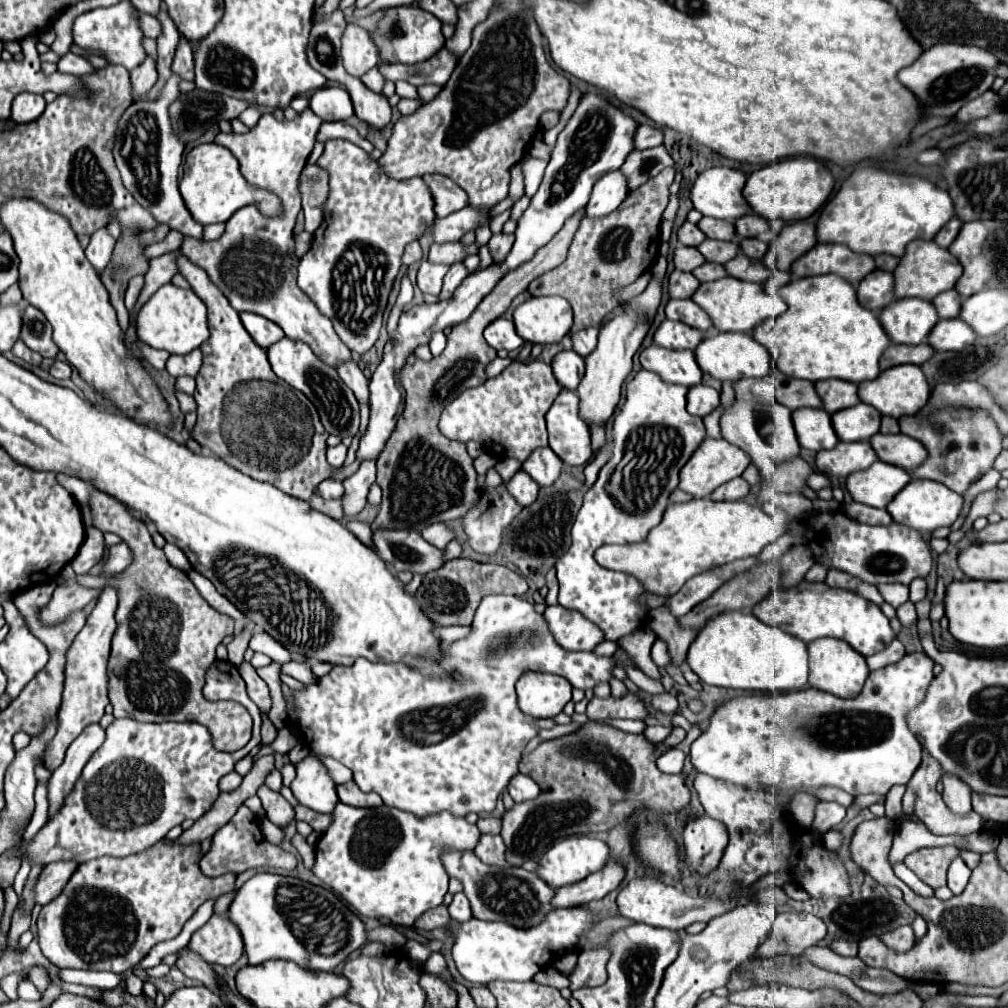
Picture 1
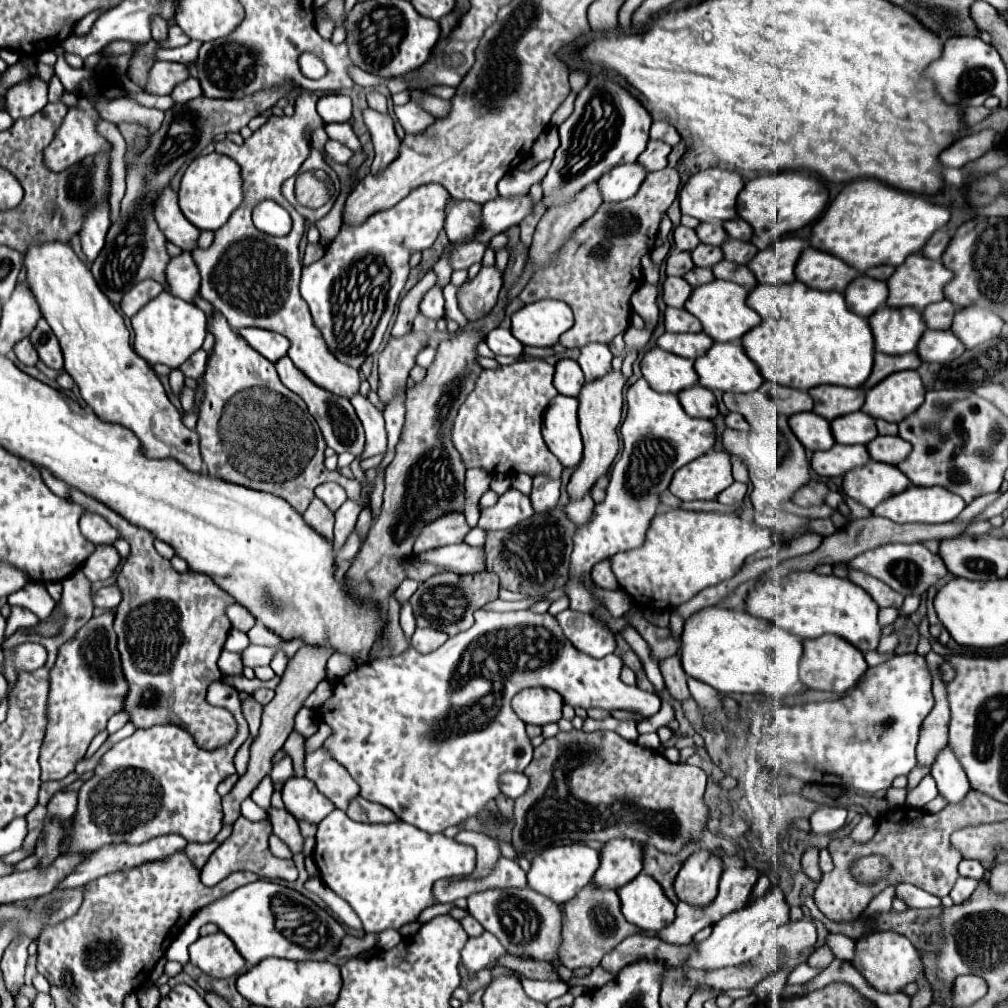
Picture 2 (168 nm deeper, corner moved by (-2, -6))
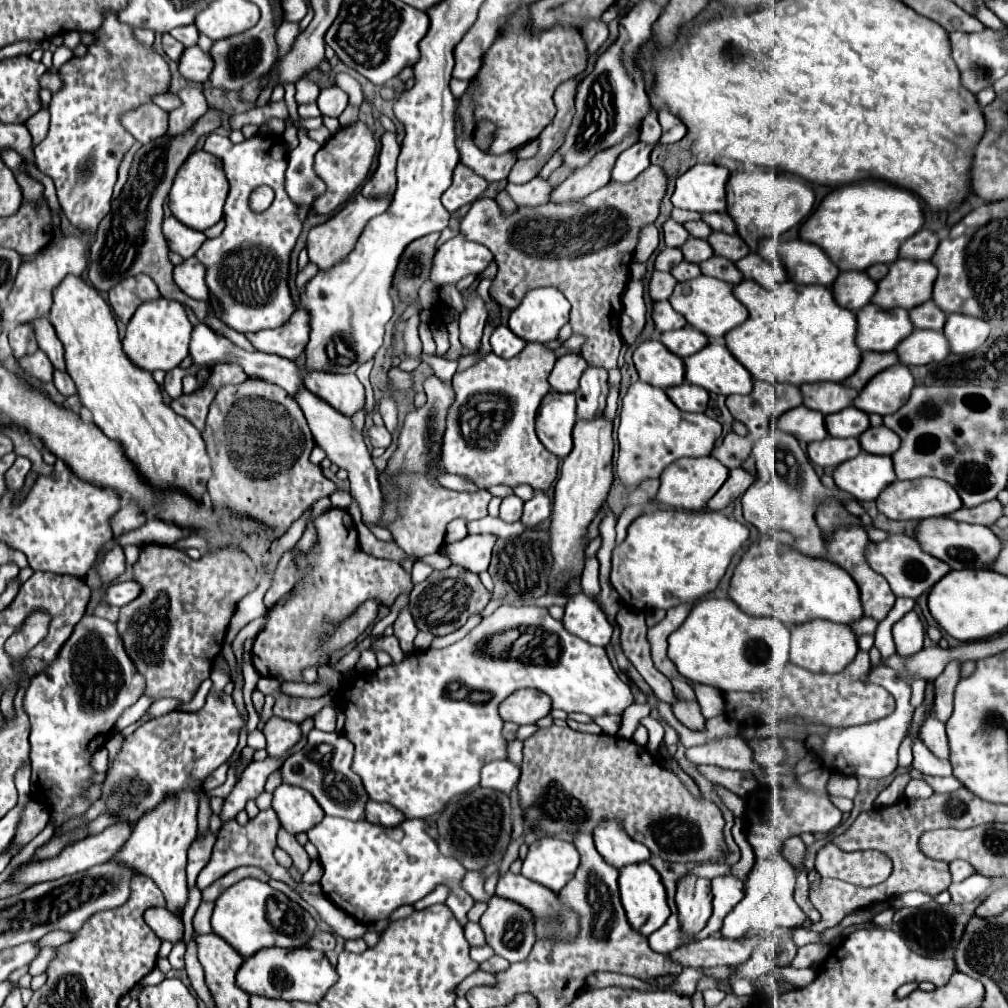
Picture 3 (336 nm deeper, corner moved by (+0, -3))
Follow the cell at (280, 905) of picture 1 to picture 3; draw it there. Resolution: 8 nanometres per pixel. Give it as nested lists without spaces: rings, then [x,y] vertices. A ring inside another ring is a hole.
[[[243,879],[223,891],[215,901],[211,927],[213,933],[223,937],[245,959],[265,947],[307,947],[309,939],[319,931],[317,921],[299,903],[291,901],[285,893],[275,891],[259,879]]]

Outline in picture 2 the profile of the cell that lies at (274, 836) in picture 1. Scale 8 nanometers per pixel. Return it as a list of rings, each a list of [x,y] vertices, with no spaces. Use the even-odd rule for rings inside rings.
[[[275,834],[271,836],[269,844],[271,844],[271,852],[273,852],[277,858],[291,858],[291,856],[293,856],[293,854],[291,854],[291,850],[287,848],[287,844],[285,844],[285,842],[281,842]]]

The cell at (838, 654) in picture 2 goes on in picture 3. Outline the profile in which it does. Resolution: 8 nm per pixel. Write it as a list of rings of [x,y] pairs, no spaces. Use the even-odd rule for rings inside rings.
[[[811,621],[809,625],[791,627],[791,663],[811,673],[841,673],[857,655],[857,635],[845,625],[833,625],[831,621]]]

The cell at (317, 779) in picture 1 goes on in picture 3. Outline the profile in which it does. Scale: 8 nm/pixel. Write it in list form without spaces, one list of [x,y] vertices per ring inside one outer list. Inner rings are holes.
[[[287,783],[275,789],[273,809],[277,811],[281,825],[295,835],[301,831],[309,831],[325,817],[323,809],[319,807],[319,803],[311,793]]]

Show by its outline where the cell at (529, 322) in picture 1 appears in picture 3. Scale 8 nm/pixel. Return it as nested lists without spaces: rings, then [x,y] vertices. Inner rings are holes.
[[[555,287],[533,289],[521,305],[511,311],[509,329],[527,343],[557,339],[559,329],[569,321],[571,305]]]

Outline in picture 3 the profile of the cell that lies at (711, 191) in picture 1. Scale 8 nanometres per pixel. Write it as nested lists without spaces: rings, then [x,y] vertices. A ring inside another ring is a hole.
[[[697,163],[675,181],[671,203],[697,213],[723,213],[727,209],[727,181],[731,173],[719,165]]]

